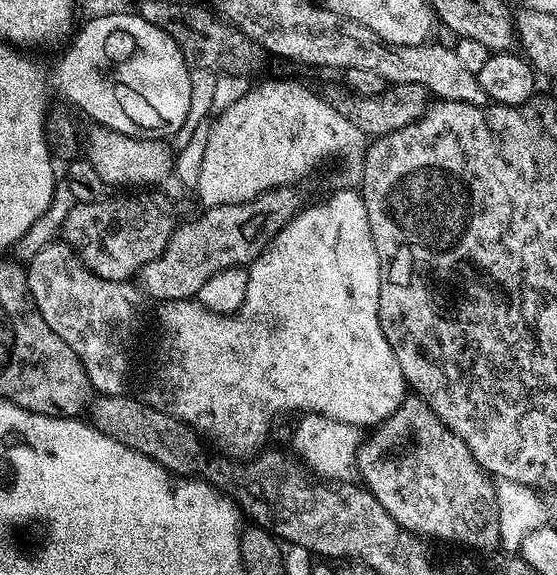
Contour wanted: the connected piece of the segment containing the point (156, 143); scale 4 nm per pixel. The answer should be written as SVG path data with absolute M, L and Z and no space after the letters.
M91 123L90 129L83 131L80 136L80 152L85 161L95 168L96 173L106 186L112 184L158 184L167 175L174 171L175 153L170 152L170 148L162 140L157 140L154 134L126 135L111 128L104 127L103 124Z

